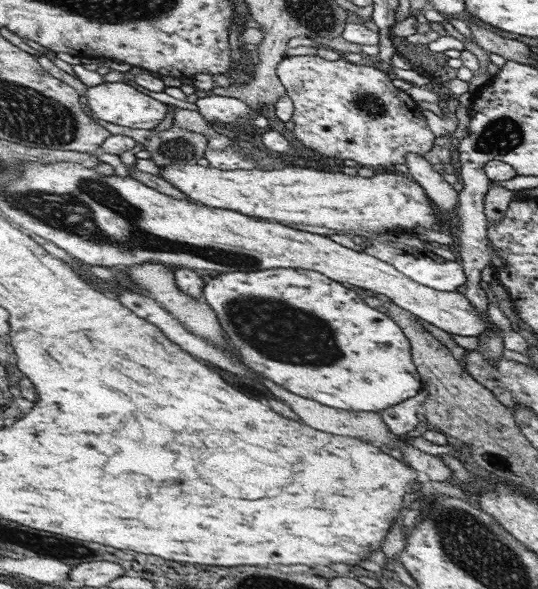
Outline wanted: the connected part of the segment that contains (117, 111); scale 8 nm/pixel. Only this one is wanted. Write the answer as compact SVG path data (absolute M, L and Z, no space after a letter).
M95 82L88 85L86 100L86 106L99 121L105 120L123 127L153 130L167 115L165 103L145 95L125 82Z

